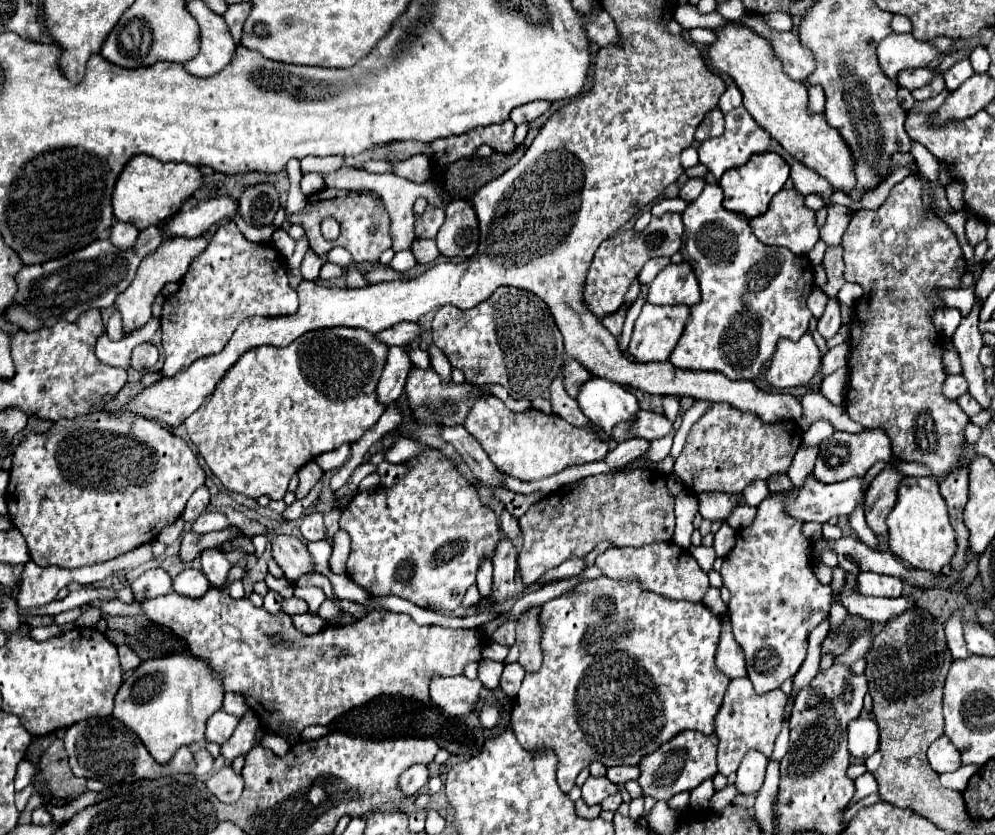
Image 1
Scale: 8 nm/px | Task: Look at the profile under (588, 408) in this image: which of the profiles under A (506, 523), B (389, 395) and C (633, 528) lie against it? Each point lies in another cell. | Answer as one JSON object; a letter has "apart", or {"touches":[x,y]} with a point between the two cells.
{"A":"apart","B":"apart","C":"apart"}

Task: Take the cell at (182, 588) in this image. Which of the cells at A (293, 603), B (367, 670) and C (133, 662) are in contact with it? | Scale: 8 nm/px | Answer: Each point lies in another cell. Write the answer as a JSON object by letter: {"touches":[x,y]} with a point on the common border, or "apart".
{"A":"apart","B":{"touches":[189,596]},"C":"apart"}

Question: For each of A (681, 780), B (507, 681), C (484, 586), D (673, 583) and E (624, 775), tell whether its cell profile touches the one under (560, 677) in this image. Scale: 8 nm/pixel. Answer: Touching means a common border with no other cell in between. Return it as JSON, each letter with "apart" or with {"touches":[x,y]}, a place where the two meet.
{"A":{"touches":[673,737]},"B":{"touches":[520,686]},"C":"apart","D":{"touches":[650,590]},"E":{"touches":[623,764]}}

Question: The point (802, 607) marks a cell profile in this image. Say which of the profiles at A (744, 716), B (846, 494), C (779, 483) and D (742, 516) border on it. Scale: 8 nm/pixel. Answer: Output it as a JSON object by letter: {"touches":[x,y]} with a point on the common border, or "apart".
{"A":{"touches":[756,691]},"B":{"touches":[792,515]},"C":{"touches":[779,491]},"D":{"touches":[751,522]}}

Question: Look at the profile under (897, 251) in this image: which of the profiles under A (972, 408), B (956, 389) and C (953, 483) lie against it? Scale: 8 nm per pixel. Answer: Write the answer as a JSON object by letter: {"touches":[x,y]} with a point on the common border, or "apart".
{"A":{"touches":[961,408]},"B":{"touches":[944,393]},"C":{"touches":[950,472]}}

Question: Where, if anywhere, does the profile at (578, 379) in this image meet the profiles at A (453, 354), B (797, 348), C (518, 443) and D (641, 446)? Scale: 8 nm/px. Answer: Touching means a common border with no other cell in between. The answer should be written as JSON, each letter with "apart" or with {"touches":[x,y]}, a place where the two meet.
{"A":{"touches":[562,365]},"B":"apart","C":"apart","D":"apart"}

